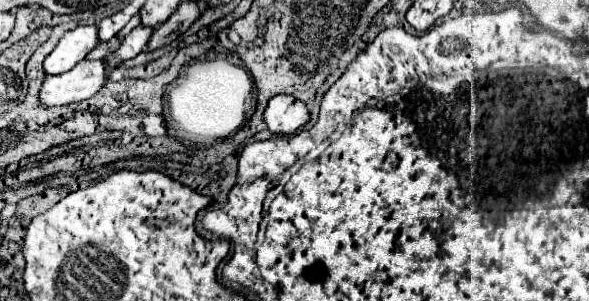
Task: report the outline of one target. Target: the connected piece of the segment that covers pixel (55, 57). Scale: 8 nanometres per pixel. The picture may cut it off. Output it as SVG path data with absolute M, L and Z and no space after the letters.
M77 26L69 30L55 50L45 58L45 74L63 74L81 62L97 46L97 28L95 26Z

